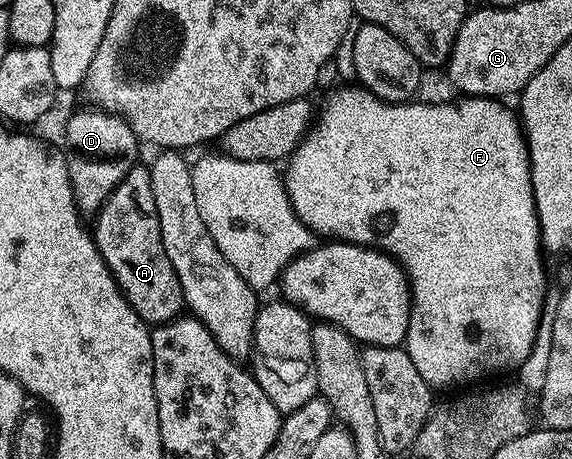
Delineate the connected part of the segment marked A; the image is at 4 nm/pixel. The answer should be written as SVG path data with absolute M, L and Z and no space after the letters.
M150 166L131 167L103 202L94 219L93 238L97 249L132 309L148 325L162 325L176 318L185 307L183 290L161 241Z

